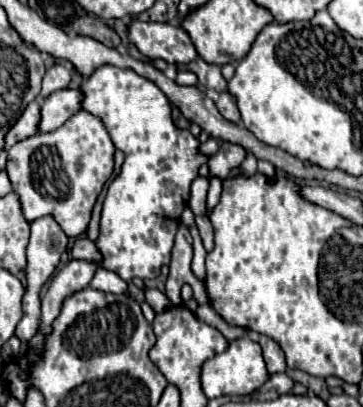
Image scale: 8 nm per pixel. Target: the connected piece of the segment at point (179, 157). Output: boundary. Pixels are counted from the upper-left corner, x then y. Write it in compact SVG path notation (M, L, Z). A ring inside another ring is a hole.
M103 65L81 85L81 89L85 93L83 109L103 119L115 147L125 153L123 169L109 185L101 211L97 247L103 253L103 267L125 281L131 281L133 277L155 279L161 273L161 267L171 261L173 237L187 205L191 181L197 177L197 169L207 161L207 157L199 153L199 141L189 131L181 131L171 123L171 105L165 93L155 83L139 77L135 71Z

